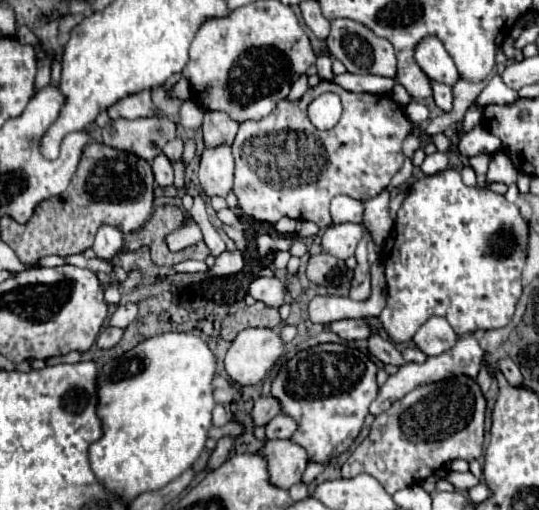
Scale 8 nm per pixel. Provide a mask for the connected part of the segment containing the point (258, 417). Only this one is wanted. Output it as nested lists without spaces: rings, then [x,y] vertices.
[[[261,397],[255,401],[255,405],[251,409],[251,419],[253,419],[253,425],[259,427],[259,425],[267,425],[279,413],[281,413],[281,407],[279,407],[277,399]]]

